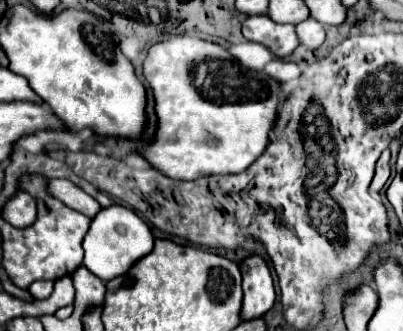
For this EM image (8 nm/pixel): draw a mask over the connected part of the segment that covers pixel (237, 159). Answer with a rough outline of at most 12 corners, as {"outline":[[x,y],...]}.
{"outline":[[196,36],[150,46],[174,180],[236,174],[268,144],[280,84]]}

